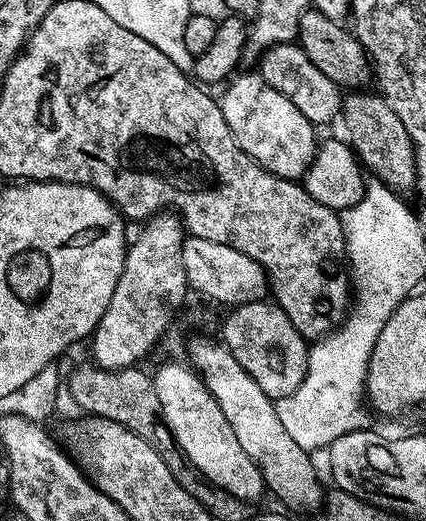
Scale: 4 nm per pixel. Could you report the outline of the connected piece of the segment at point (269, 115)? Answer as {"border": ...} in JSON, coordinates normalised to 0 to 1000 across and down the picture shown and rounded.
{"border":[[[603,138],[566,140],[528,165],[531,180],[516,186],[526,228],[535,228],[554,274],[617,324],[650,340],[674,340],[681,347],[716,342],[746,288],[749,265],[737,263],[742,242],[704,221],[685,190],[667,190],[657,175],[613,161]]]}

